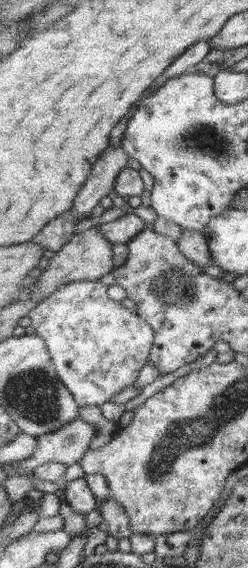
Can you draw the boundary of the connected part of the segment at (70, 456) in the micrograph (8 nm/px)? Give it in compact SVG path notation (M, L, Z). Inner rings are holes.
M82 418L62 426L58 432L48 433L39 437L40 447L30 460L16 462L16 467L35 473L44 464L58 463L73 465L80 463L86 456L92 440L98 435L99 429Z

